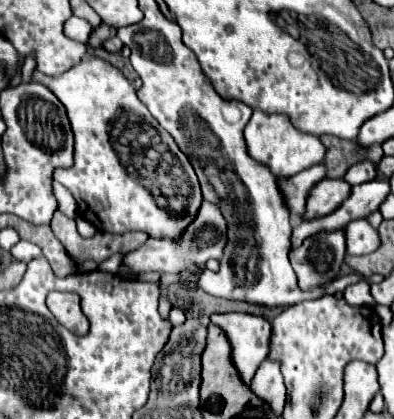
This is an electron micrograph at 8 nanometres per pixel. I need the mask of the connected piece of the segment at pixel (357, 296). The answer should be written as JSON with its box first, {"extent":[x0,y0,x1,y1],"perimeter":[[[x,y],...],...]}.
{"extent":[343,282,375,306],"perimeter":[[[357,282],[357,284],[347,286],[343,290],[343,296],[351,306],[373,306],[375,304],[371,290],[369,290],[369,282]]]}

